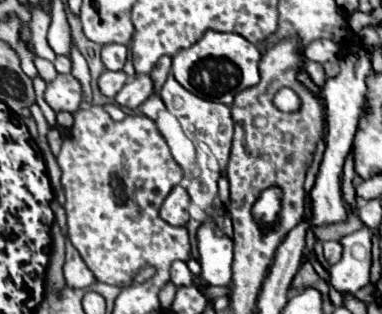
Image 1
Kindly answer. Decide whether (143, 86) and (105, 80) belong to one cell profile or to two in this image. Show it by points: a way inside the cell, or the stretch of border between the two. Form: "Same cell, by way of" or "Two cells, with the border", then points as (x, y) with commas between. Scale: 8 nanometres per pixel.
Two cells, with the border (114, 100), (116, 94), (118, 94), (118, 92), (122, 90), (124, 84), (126, 84), (126, 82), (129, 79)

